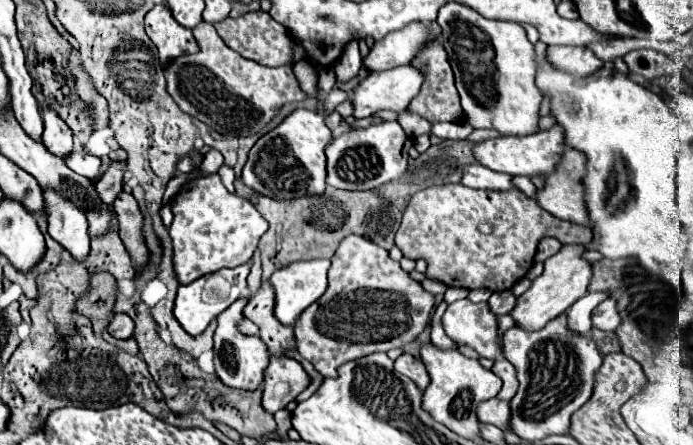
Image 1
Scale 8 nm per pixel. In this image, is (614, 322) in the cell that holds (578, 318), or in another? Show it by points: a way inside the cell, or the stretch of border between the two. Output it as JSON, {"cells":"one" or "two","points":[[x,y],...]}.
{"cells":"two","points":[[594,327],[592,313],[601,302],[610,297]]}

